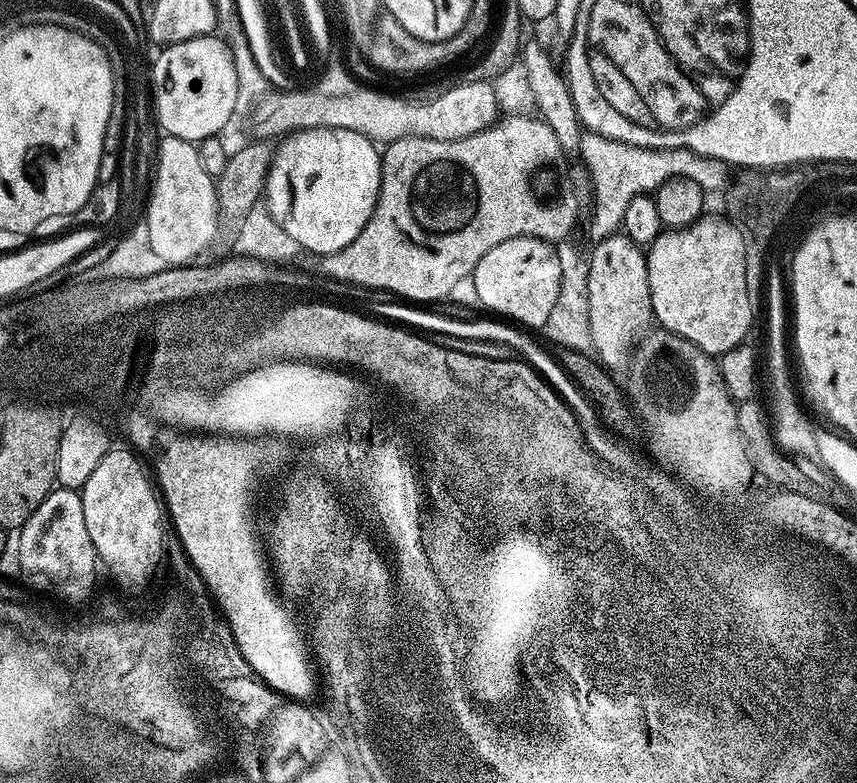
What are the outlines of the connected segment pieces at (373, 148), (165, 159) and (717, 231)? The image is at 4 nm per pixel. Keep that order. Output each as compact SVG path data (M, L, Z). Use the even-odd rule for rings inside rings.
M310 128L292 131L287 133L282 140L284 141L282 141L280 145L278 143L275 145L271 164L268 167L268 176L264 179L264 195L262 200L264 204L265 202L268 203L268 205L266 205L266 211L286 234L290 234L291 238L294 238L294 241L300 244L301 249L303 249L305 253L307 253L307 251L316 252L315 255L317 257L322 257L328 256L332 252L342 250L347 244L354 242L354 238L358 238L358 234L366 226L366 222L370 218L370 214L376 205L376 199L380 193L381 157L377 145L354 130L342 130L341 128Z
M165 135L163 139L164 141L159 141L154 153L154 171L159 175L159 183L150 186L150 197L146 202L146 243L156 253L166 254L169 265L182 266L193 261L192 258L211 242L212 235L216 232L216 185L213 176L206 174L202 158L198 158L198 150L193 141L169 135Z
M708 214L684 228L661 231L646 252L655 323L694 342L713 358L745 343L744 335L752 328L754 298L746 292L745 252L740 252L740 243L730 219L715 220Z

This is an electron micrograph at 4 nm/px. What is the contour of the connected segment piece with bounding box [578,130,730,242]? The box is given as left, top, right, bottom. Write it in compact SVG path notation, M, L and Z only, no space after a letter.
M587 130L581 131L578 156L584 159L592 188L596 191L596 209L592 212L592 225L588 228L592 242L604 240L623 225L626 206L632 196L655 193L662 182L674 176L685 176L698 182L698 186L708 194L712 194L715 188L723 189L730 180L729 173L700 172L702 158L688 148L639 148Z

